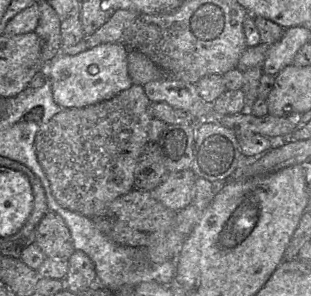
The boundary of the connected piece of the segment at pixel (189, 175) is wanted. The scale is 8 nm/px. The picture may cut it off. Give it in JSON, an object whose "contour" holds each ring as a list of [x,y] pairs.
{"contour":[[[191,169],[168,173],[162,183],[149,192],[165,207],[179,212],[193,203],[196,178]]]}

